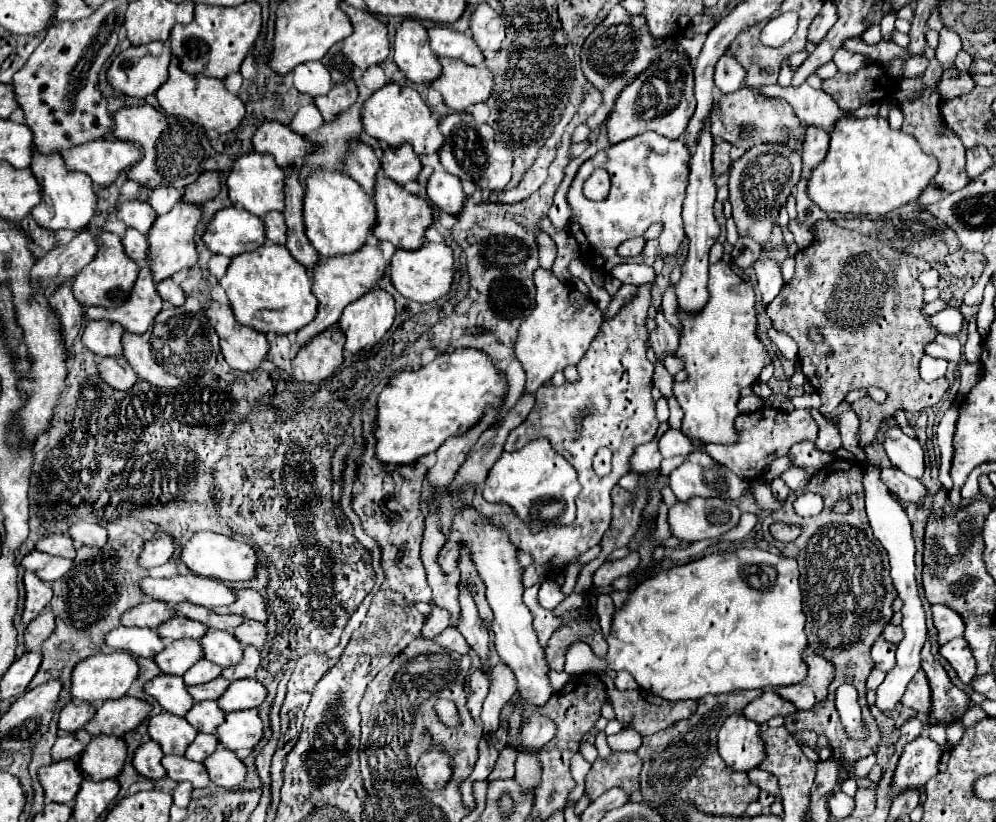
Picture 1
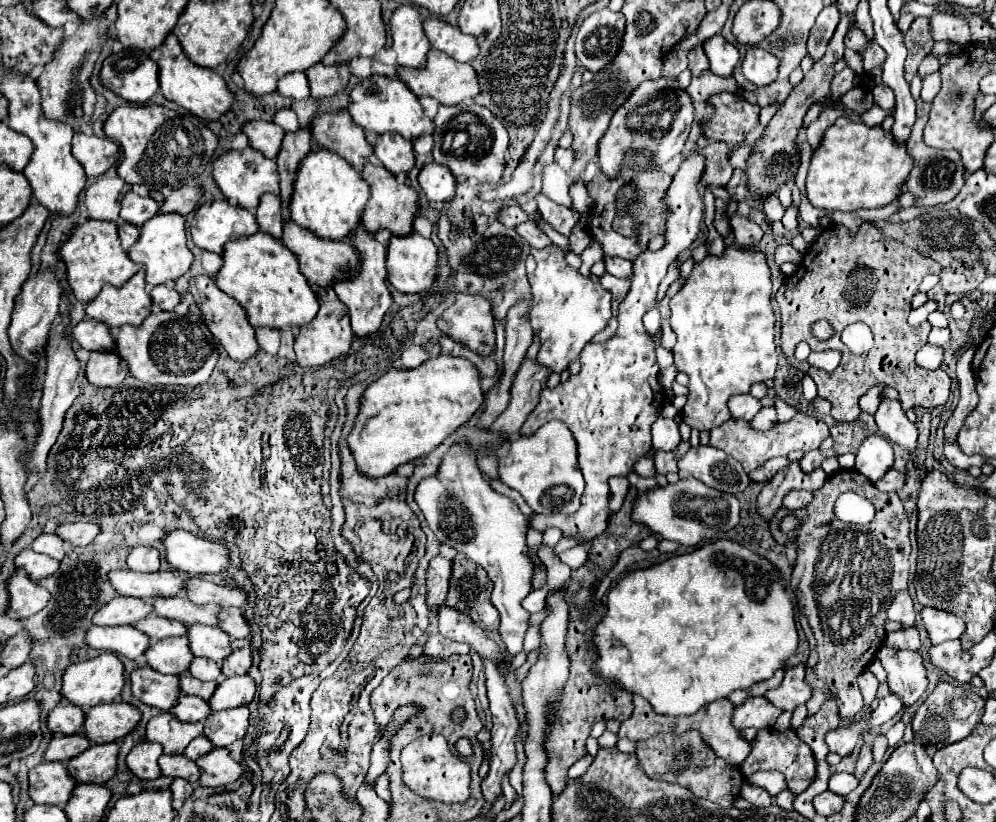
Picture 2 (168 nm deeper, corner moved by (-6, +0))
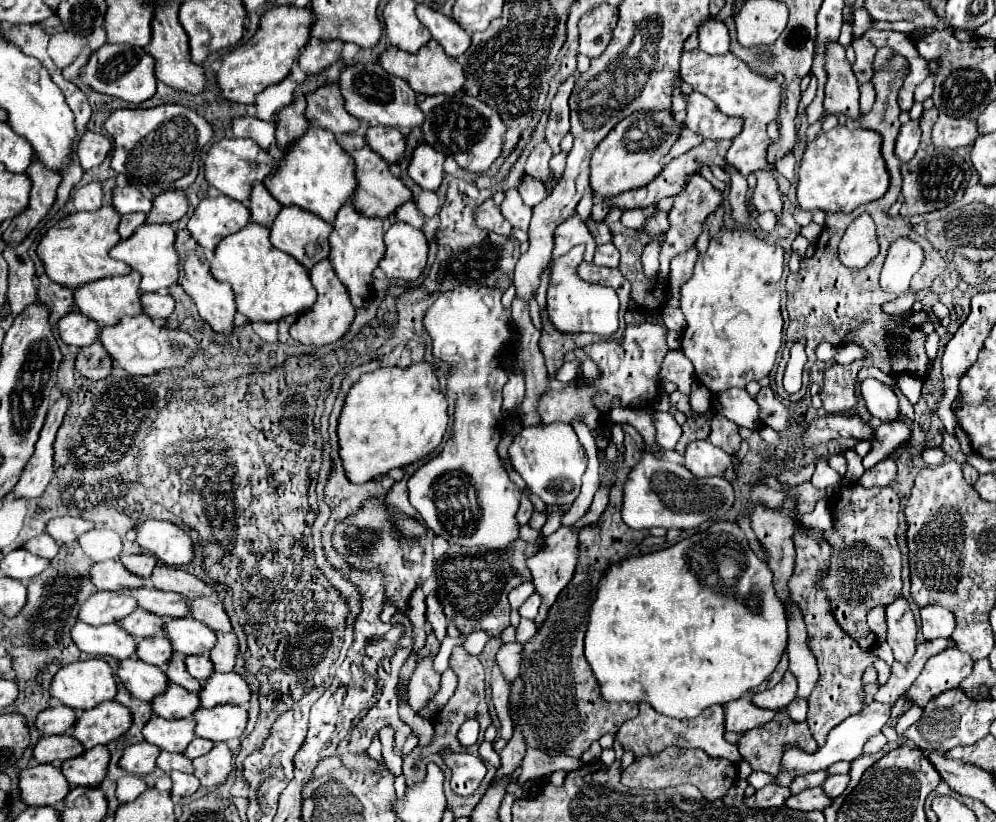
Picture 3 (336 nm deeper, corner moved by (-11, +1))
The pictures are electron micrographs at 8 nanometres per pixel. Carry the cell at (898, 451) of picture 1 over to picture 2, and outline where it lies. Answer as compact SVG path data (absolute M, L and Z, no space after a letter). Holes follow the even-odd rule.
M879 396L879 406L873 416L875 416L875 422L877 422L881 434L887 440L903 446L909 452L913 452L917 448L917 428L905 416L905 410L901 408L899 400L887 400L887 398Z

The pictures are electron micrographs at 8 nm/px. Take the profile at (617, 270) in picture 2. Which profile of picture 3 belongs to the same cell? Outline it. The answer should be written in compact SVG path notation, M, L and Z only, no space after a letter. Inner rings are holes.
M612 243L600 245L600 247L596 247L594 263L600 265L600 267L618 267L618 263L620 263L620 253L618 253L618 249L616 249Z

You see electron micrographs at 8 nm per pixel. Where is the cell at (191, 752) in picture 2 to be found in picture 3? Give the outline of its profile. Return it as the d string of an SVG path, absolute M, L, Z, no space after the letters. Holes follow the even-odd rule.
M196 737L196 739L188 745L188 749L184 751L184 755L186 755L188 759L196 759L196 757L208 753L212 747L214 747L212 741L206 741L206 739L202 739L202 737Z

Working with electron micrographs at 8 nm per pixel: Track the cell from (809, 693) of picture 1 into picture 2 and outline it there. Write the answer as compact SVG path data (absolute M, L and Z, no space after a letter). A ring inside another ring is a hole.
M805 664L787 668L779 688L767 690L763 696L781 710L795 710L797 706L805 704L811 696L811 688L805 684Z

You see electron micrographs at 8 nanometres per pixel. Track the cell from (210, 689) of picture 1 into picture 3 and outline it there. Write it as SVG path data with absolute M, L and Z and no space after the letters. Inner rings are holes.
M174 655L174 657L170 659L170 663L168 663L166 675L168 675L168 679L170 679L172 683L182 685L184 689L188 689L188 691L192 691L192 693L198 693L200 687L202 687L202 681L194 679L194 677L186 671L184 659L186 659L184 655Z

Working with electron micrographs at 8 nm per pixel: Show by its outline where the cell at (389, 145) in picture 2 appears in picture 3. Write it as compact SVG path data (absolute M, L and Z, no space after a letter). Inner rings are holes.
M370 127L368 133L368 145L372 151L380 153L388 165L400 163L406 155L406 135L394 127Z

